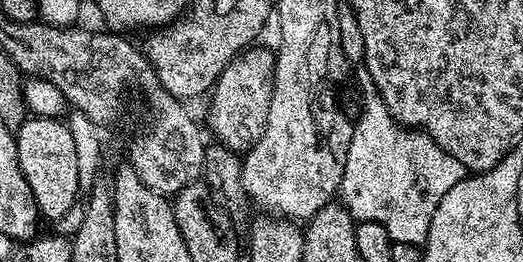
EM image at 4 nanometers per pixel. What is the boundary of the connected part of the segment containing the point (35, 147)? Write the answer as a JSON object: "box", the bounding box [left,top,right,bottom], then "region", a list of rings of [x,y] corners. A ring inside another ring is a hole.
{"box":[16,116,82,221],"region":[[[26,116],[25,122],[16,129],[17,162],[21,173],[29,185],[29,194],[33,196],[33,203],[42,218],[49,221],[61,221],[73,209],[77,196],[82,192],[79,187],[79,166],[75,155],[75,139],[71,139],[71,131],[64,120],[56,117]]]}

